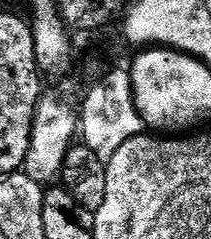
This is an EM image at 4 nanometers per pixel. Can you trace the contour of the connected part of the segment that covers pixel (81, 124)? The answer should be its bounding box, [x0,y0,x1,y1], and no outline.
[78,70,146,161]

